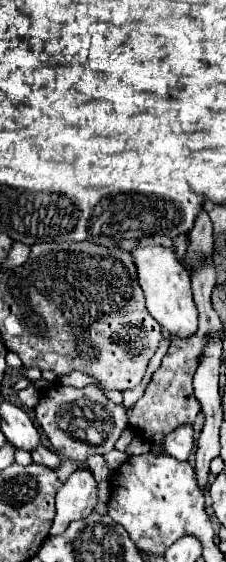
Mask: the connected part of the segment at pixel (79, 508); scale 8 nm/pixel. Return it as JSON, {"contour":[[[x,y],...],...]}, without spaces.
{"contour":[[[77,469],[57,493],[57,515],[51,527],[53,535],[61,535],[71,521],[85,519],[99,503],[97,481],[89,469]]]}

